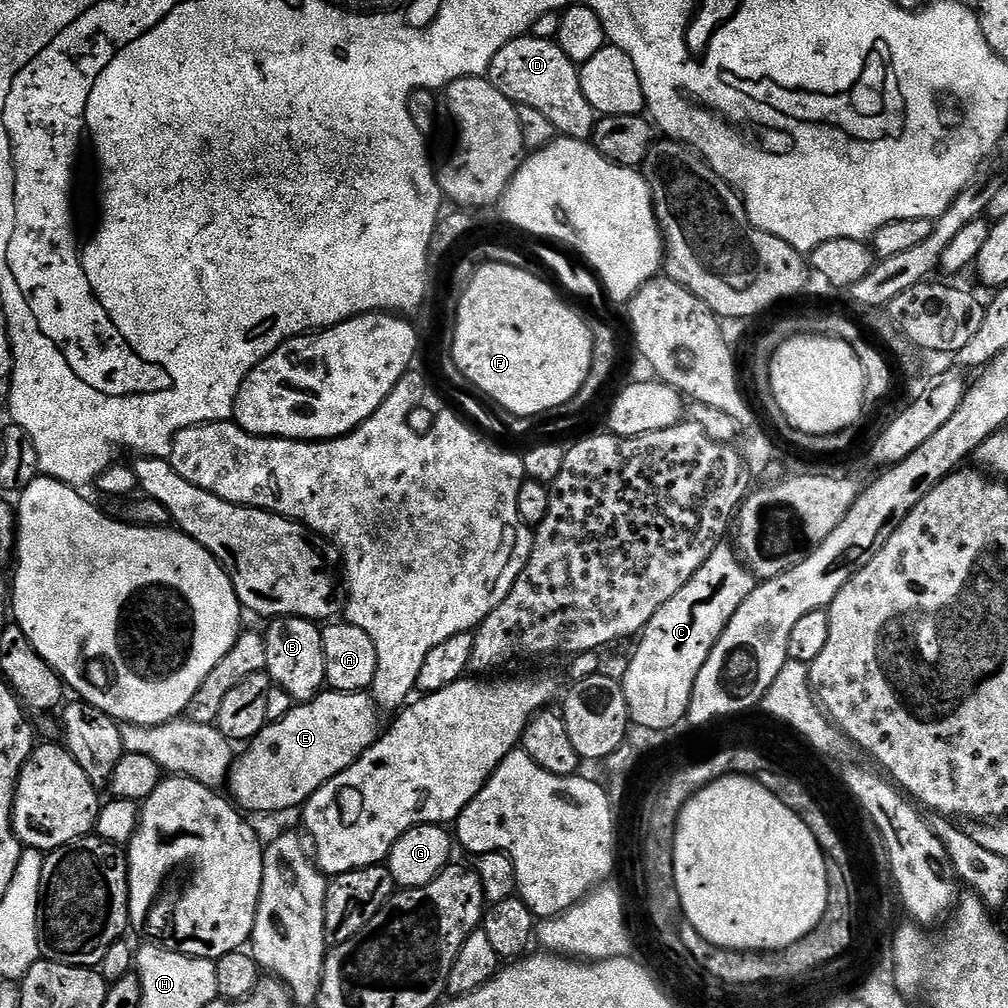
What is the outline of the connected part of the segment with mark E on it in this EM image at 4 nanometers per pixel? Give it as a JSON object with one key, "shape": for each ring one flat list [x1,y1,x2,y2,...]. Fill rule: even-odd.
{"shape":[[325,690,319,696,314,697,312,700,305,700,292,706,292,709,285,714,281,720,273,719,271,722,264,725,264,729,260,731,254,739,247,741,244,753,235,757,231,770,228,771,228,779,226,781,226,788,229,793,234,797,235,803,239,805,245,813,248,812,284,812,287,808,299,809,301,806,307,804,310,797,317,792,319,788,330,778,334,778,338,774,342,774,342,770,346,770,353,764,358,757,368,749,373,742,381,735,382,724,380,728,380,716,382,717,381,709,377,708,375,700,367,691,362,692,333,692]]}

